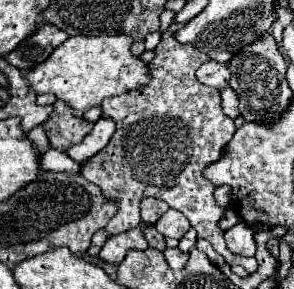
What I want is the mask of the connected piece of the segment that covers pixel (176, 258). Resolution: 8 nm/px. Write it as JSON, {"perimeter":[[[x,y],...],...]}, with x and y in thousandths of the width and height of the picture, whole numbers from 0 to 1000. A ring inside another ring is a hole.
{"perimeter":[[[568,858],[561,865],[561,900],[575,907],[582,927],[622,927],[636,913],[636,900],[643,900],[643,879],[622,879],[602,858]]]}

